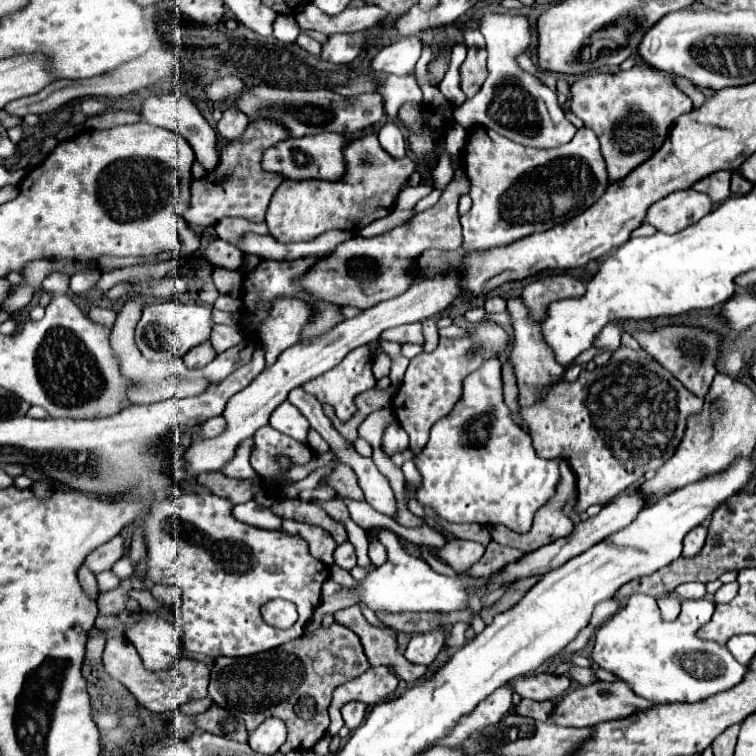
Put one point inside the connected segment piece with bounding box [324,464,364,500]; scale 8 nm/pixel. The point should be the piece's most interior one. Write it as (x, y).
(342, 480)

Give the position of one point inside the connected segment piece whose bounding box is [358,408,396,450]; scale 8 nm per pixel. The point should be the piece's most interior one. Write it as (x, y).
(372, 428)

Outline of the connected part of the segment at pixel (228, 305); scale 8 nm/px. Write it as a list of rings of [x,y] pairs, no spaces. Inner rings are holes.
[[[220,296],[220,298],[214,302],[214,308],[218,308],[218,310],[226,310],[226,312],[240,312],[240,310],[242,310],[242,304],[240,304],[238,298]]]

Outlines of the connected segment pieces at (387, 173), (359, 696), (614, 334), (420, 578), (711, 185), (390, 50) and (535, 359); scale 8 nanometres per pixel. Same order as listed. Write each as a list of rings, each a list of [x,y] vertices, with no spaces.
[[[376,134],[352,140],[346,146],[346,176],[342,180],[282,180],[266,212],[270,236],[282,244],[288,244],[298,240],[312,240],[318,234],[334,228],[358,232],[370,222],[392,212],[394,200],[402,190],[404,180],[412,172],[414,162],[410,158],[390,160],[390,156],[382,152]]]
[[[376,666],[368,668],[368,672],[360,674],[358,678],[338,686],[334,690],[334,698],[330,704],[330,728],[328,734],[336,736],[340,728],[344,726],[340,708],[350,700],[362,700],[370,706],[386,700],[398,686],[398,676],[388,666]]]
[[[606,324],[600,334],[594,338],[594,348],[602,348],[602,350],[610,350],[614,352],[620,346],[620,330],[614,324]]]
[[[378,528],[378,540],[388,550],[388,562],[376,570],[372,570],[366,580],[358,586],[358,594],[362,598],[362,604],[372,608],[374,612],[386,610],[386,612],[452,612],[452,610],[464,610],[470,606],[470,596],[484,598],[488,594],[490,578],[476,578],[468,574],[456,574],[456,576],[444,576],[434,572],[422,558],[410,556],[402,546],[396,532],[390,528]]]
[[[714,172],[714,174],[698,180],[698,184],[694,184],[692,190],[710,196],[710,200],[714,204],[722,204],[732,194],[730,192],[730,172]]]
[[[418,36],[402,38],[396,40],[394,44],[382,48],[372,60],[370,68],[378,72],[388,72],[388,74],[410,74],[420,58],[422,52],[422,40]]]
[[[518,296],[508,298],[506,304],[508,304],[508,314],[512,318],[512,328],[514,328],[514,344],[510,350],[510,362],[512,362],[516,386],[518,386],[518,404],[530,406],[530,404],[534,404],[534,400],[540,398],[542,388],[560,380],[560,374],[564,374],[564,368],[560,364],[556,364],[554,352],[542,336],[540,322],[528,320],[528,308],[524,306],[522,298],[518,298]]]

